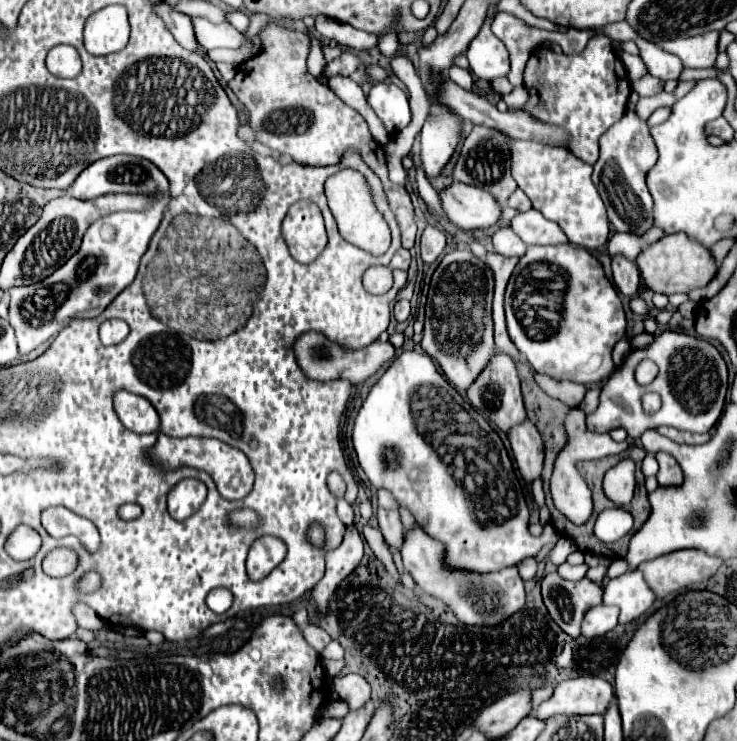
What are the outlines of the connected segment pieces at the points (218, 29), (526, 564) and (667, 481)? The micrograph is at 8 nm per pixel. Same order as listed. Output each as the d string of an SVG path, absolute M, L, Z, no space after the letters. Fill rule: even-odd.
M194 17L194 31L196 31L196 41L206 49L218 49L218 47L228 47L228 49L236 49L242 45L244 35L232 27L230 23L210 23L204 17Z
M532 557L530 559L524 559L522 565L518 565L518 571L520 571L520 577L524 581L530 581L536 575L536 561Z
M656 453L656 459L658 459L658 465L660 465L660 471L656 475L658 483L664 485L664 487L678 487L678 485L682 485L684 475L682 475L680 465L674 461L674 457L668 455L668 453Z

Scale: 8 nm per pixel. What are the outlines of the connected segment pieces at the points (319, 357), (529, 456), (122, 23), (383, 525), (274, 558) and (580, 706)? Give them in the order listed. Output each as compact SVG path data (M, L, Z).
M306 331L302 333L296 341L294 341L294 353L298 359L298 365L302 367L302 373L308 379L314 381L332 381L332 379L346 379L352 385L364 383L370 375L374 375L386 361L390 361L394 357L394 347L392 343L382 343L382 341L374 341L372 345L364 347L364 349L348 349L340 343L334 343L332 339L326 339L322 333L318 331Z
M530 419L518 423L518 427L510 427L508 439L512 445L512 453L522 477L532 483L542 473L544 461L544 441L538 433L536 425Z
M108 5L100 13L88 17L84 27L84 45L94 55L122 51L128 43L130 23L122 5Z
M378 507L376 517L378 517L378 525L380 525L380 531L382 531L386 543L388 543L388 545L394 545L396 549L400 549L404 529L402 529L402 523L400 523L400 515L398 515L398 511Z
M266 535L264 539L258 539L248 553L246 561L248 577L252 581L264 579L276 565L282 563L284 557L286 557L286 545L278 537Z
M576 677L558 683L554 695L540 703L536 709L538 719L548 719L550 715L592 715L604 713L614 693L610 693L610 683L600 677Z

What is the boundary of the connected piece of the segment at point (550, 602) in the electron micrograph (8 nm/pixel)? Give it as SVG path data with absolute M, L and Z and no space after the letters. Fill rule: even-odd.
M550 573L542 579L542 597L544 597L544 605L550 617L562 627L562 631L566 631L570 637L580 637L582 635L580 627L582 627L582 619L586 611L602 603L602 589L586 577L582 581L572 583L572 581L564 581L558 573Z

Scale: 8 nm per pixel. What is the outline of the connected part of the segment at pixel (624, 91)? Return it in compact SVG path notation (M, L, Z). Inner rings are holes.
M604 35L592 37L580 53L556 53L542 43L526 63L524 89L528 91L528 101L522 109L540 123L566 129L568 139L564 147L590 165L598 159L598 139L622 119L630 97L624 65Z

